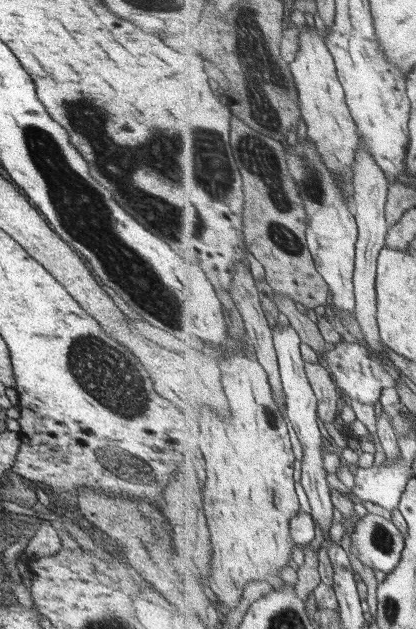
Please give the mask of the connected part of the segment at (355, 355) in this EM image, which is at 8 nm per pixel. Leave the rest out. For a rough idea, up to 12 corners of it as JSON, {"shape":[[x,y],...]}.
{"shape":[[343,340],[326,366],[342,393],[376,406],[396,381],[369,350]]}

